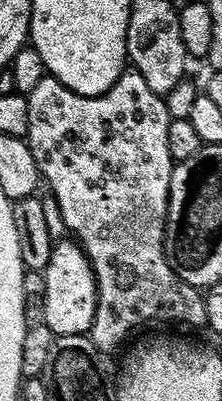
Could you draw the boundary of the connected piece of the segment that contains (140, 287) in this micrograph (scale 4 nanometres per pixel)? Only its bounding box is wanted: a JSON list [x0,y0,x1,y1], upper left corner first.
[25,70,206,354]

